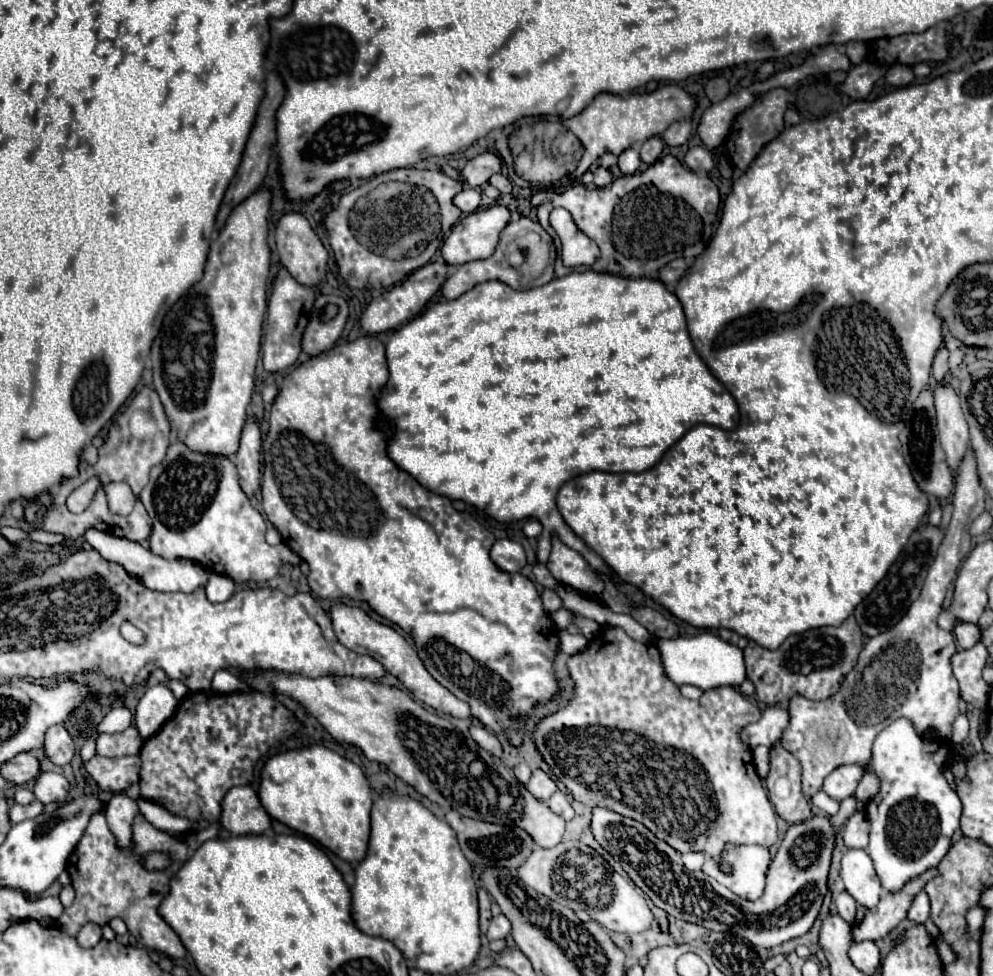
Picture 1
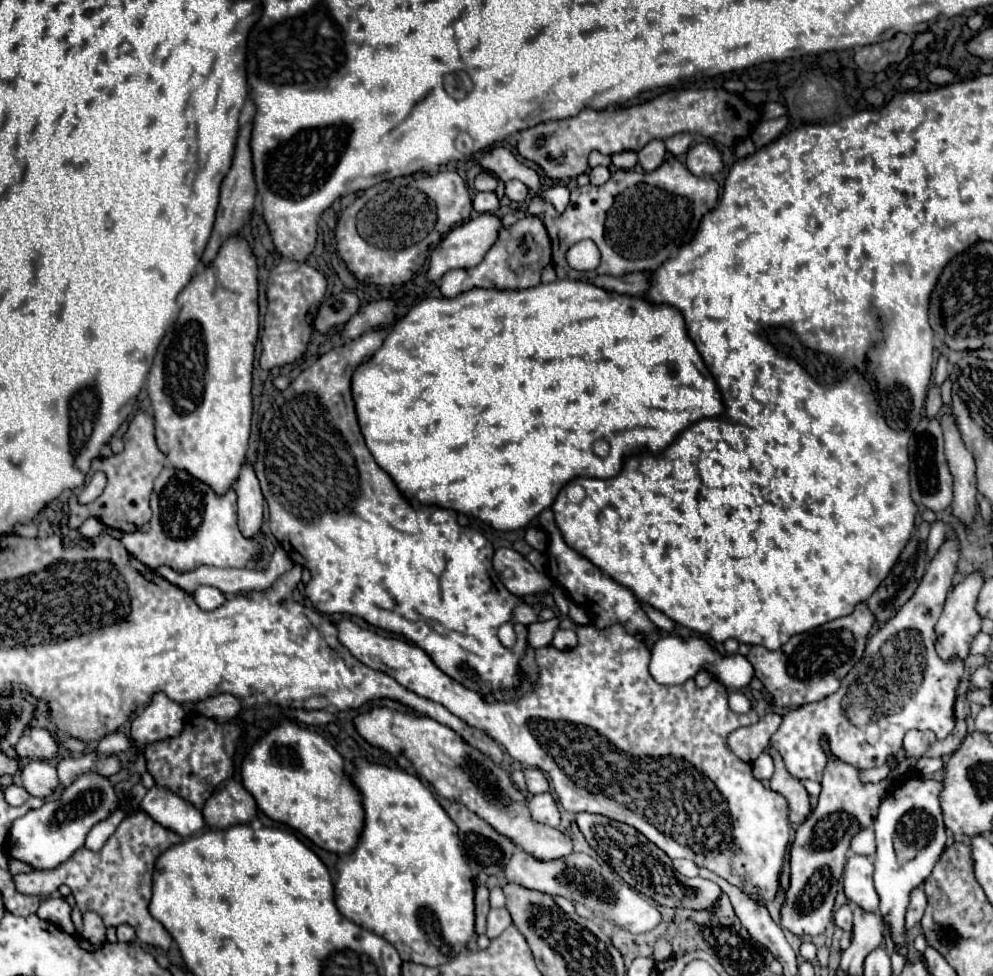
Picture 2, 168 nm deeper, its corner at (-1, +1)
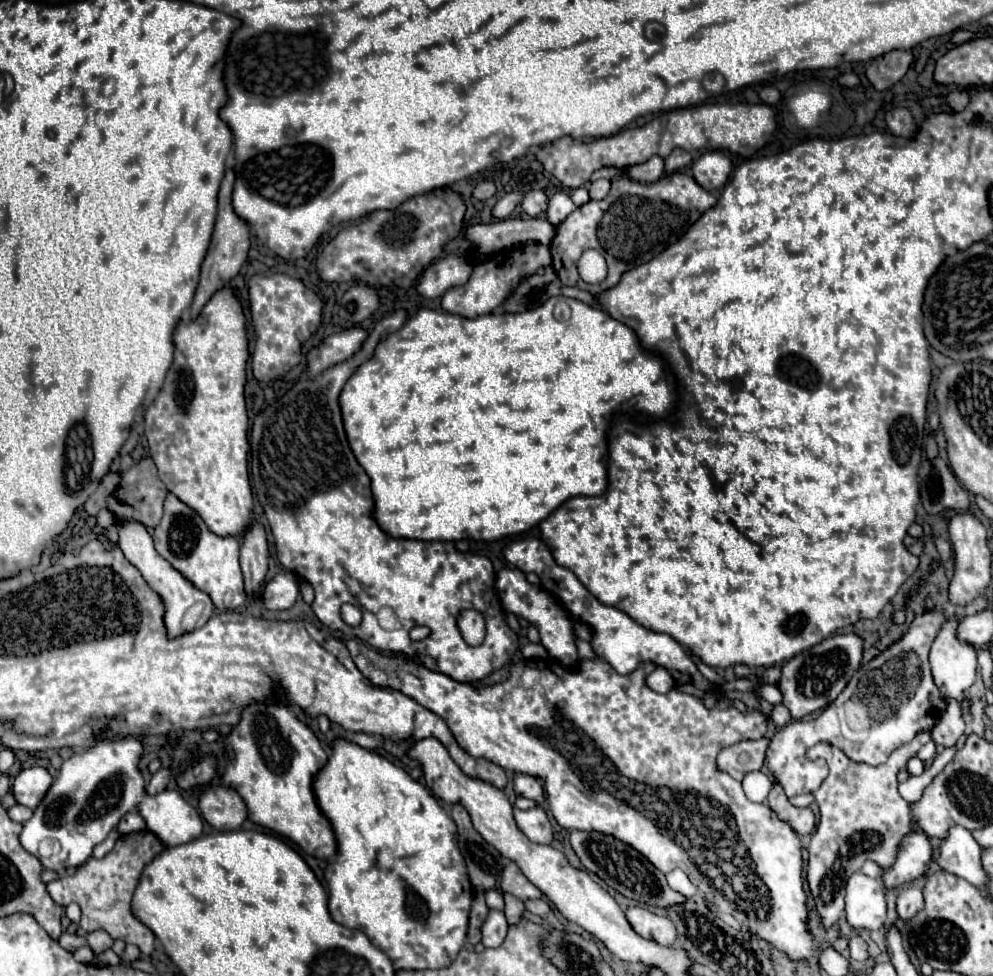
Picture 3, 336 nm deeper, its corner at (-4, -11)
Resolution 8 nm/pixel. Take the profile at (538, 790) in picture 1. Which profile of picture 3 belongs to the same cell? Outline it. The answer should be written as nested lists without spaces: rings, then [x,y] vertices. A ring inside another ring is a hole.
[[[516,775],[514,777],[514,791],[516,791],[516,795],[522,795],[522,797],[532,799],[536,803],[544,801],[544,787],[536,777]]]

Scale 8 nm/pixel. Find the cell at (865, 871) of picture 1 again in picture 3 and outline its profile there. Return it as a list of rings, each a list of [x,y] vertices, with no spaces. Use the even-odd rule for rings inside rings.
[[[854,873],[846,885],[846,919],[854,929],[880,929],[886,921],[886,893],[878,879]]]

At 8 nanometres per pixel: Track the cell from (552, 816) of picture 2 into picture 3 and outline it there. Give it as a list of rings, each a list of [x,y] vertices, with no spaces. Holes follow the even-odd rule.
[[[540,805],[526,809],[526,811],[514,807],[514,819],[516,819],[520,831],[532,843],[552,843],[554,831],[552,831],[552,825],[550,825],[546,811]]]

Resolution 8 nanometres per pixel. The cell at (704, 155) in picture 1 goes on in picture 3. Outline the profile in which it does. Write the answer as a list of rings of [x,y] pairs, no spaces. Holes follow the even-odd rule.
[[[708,151],[698,161],[692,163],[692,177],[706,191],[722,189],[730,177],[732,163],[720,151]]]

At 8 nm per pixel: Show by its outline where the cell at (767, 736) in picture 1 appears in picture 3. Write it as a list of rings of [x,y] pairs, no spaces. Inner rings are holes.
[[[748,739],[734,743],[720,751],[718,769],[730,773],[734,779],[742,781],[746,773],[758,771],[764,765],[764,755],[770,745],[770,739]]]

